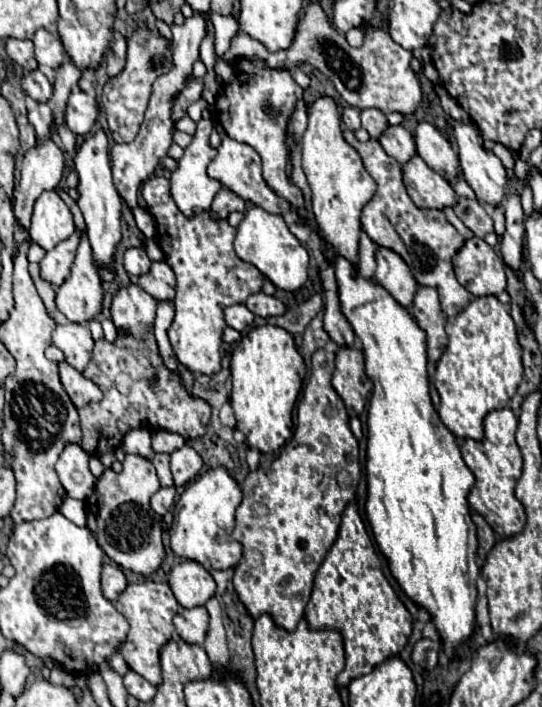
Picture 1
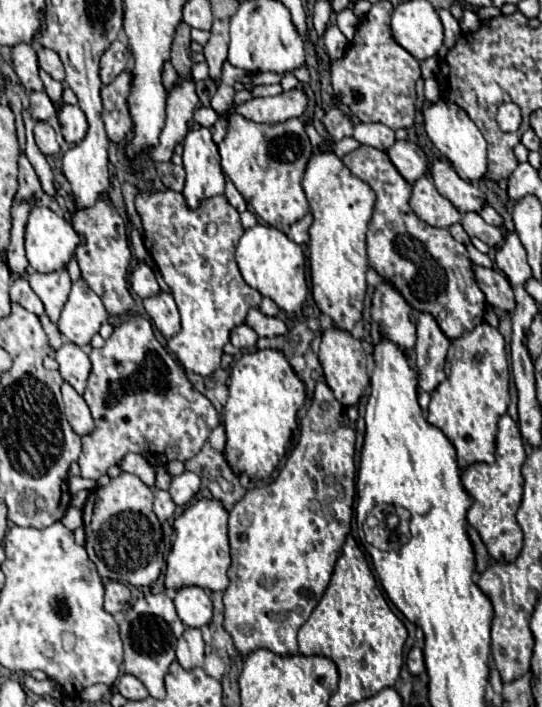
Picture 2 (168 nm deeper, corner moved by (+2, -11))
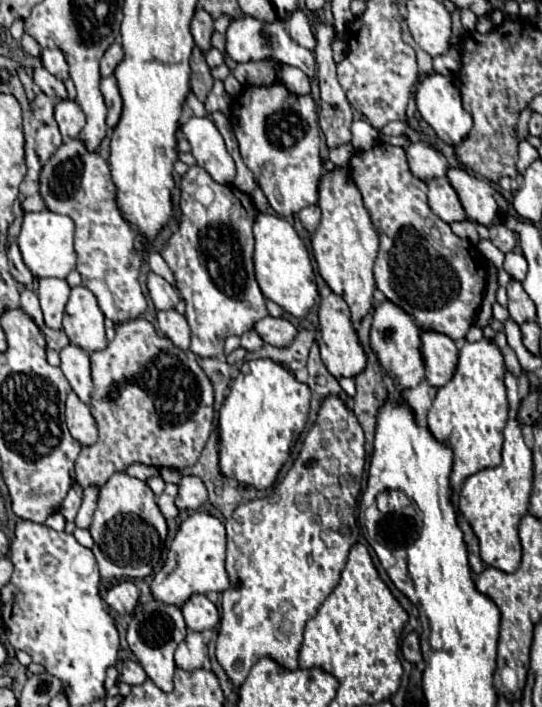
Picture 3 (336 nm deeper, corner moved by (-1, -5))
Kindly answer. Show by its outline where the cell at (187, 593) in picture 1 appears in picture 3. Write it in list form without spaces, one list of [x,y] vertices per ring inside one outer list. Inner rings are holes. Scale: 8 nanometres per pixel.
[[[202,594],[192,596],[184,606],[182,606],[182,614],[186,620],[186,626],[194,632],[204,632],[204,630],[214,630],[220,616],[216,606]]]

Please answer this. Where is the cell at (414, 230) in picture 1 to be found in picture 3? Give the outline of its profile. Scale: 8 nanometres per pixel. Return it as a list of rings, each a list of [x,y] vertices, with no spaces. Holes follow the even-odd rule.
[[[380,142],[368,152],[356,152],[350,160],[350,178],[358,186],[364,198],[364,206],[372,218],[372,224],[380,234],[380,252],[374,262],[376,288],[390,302],[410,314],[422,332],[430,330],[446,334],[452,340],[462,340],[474,324],[486,288],[486,264],[482,266],[482,258],[476,246],[470,240],[466,242],[458,238],[450,230],[450,226],[430,210],[426,198],[428,186],[424,180],[416,178],[410,172],[406,154],[400,146]]]

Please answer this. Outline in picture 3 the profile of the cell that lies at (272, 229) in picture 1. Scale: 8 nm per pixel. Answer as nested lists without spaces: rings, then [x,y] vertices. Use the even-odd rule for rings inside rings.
[[[260,214],[254,224],[254,236],[256,236],[254,268],[262,294],[268,300],[276,302],[280,308],[284,308],[288,314],[304,318],[318,300],[316,276],[304,242],[296,234],[294,226],[276,214]]]

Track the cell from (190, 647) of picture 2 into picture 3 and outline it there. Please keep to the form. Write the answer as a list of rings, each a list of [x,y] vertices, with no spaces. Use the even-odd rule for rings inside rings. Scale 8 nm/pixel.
[[[188,630],[188,636],[184,642],[178,644],[174,654],[176,666],[182,670],[198,670],[202,668],[206,660],[206,644],[202,642],[202,634]]]

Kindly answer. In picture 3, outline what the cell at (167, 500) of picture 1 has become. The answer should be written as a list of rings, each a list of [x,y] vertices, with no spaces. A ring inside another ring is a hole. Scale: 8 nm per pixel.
[[[166,484],[164,494],[158,496],[158,500],[156,500],[156,502],[158,502],[158,508],[160,508],[160,512],[162,512],[162,516],[164,516],[166,520],[178,516],[178,508],[176,508],[176,504],[174,504],[176,494],[178,494],[178,486],[176,486],[176,484]]]

